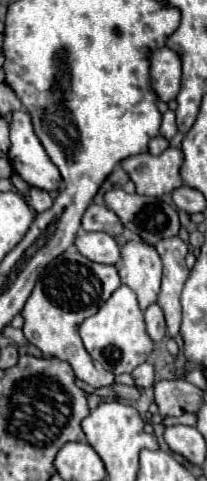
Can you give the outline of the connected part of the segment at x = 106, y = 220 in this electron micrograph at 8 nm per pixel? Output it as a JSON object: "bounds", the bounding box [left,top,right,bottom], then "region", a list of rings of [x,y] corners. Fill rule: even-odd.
{"bounds":[82,204,124,236],"region":[[[90,204],[84,218],[82,218],[82,228],[86,232],[108,232],[112,236],[120,236],[124,232],[124,226],[120,222],[120,218],[110,210],[106,208],[104,204]]]}

